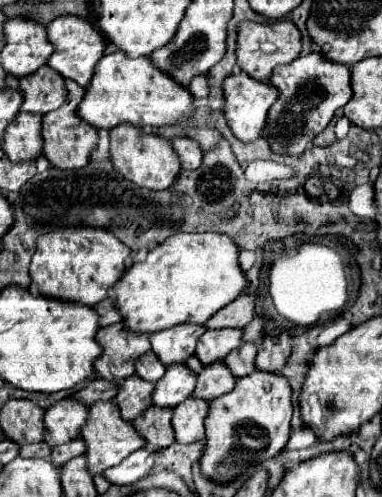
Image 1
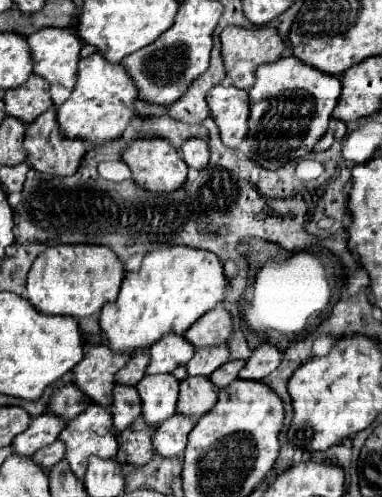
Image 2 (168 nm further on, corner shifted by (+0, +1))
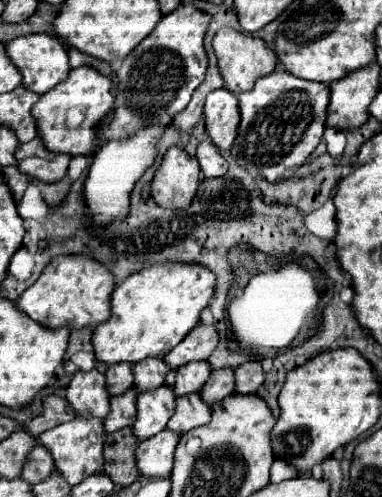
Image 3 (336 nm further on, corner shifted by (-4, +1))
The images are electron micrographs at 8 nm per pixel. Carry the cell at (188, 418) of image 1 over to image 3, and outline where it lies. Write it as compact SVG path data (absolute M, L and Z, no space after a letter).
M162 430L156 438L140 442L136 452L140 474L148 478L168 478L172 472L176 442L180 442L180 434L172 434L172 430Z

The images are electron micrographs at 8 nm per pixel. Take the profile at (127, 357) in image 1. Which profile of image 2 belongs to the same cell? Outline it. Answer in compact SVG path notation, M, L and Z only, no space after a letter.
M84 346L84 358L74 366L74 384L84 390L84 394L98 406L108 408L112 404L114 374L124 366L128 354L116 354L108 346Z

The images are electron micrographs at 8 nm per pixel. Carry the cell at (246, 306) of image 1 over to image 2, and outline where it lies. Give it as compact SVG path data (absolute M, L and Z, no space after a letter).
M220 304L206 312L194 326L184 334L186 342L190 342L194 348L210 348L226 344L226 340L232 334L232 318L228 310L224 310Z

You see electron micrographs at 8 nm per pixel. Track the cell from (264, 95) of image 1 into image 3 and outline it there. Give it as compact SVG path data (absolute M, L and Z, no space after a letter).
M226 88L210 92L204 106L204 118L212 142L220 150L230 150L238 136L238 124L240 124L238 96Z

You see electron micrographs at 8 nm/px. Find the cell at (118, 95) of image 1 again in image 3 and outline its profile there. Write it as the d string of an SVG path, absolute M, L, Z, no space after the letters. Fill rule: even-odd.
M80 66L74 68L68 78L64 82L60 82L54 90L46 92L40 96L38 104L34 106L32 114L38 120L38 132L42 136L42 140L46 142L48 150L52 152L64 152L70 156L78 156L78 154L92 154L94 150L98 150L100 146L106 144L106 140L98 138L96 134L96 124L100 124L114 106L114 94L112 94L112 78L98 72L92 66ZM74 108L86 108L84 110L84 118L78 126L70 126L68 122L68 114Z

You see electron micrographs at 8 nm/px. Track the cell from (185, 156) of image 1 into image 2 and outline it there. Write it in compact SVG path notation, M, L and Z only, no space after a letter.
M190 138L182 144L180 148L182 158L188 166L202 170L208 166L208 158L210 158L210 150L208 150L208 142L200 140L200 138Z

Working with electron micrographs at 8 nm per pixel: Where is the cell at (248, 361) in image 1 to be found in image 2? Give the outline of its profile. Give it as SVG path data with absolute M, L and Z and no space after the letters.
M232 360L232 362L226 362L222 364L218 370L214 370L214 374L210 374L210 382L216 386L216 388L226 388L232 380L238 378L238 370L244 366L242 360Z

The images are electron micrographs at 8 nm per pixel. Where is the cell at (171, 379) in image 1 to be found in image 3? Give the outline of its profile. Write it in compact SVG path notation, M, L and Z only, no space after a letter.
M158 386L148 394L140 394L138 414L132 424L134 434L140 440L158 434L166 428L168 418L172 418L172 410L176 410L176 394L172 394L172 386Z

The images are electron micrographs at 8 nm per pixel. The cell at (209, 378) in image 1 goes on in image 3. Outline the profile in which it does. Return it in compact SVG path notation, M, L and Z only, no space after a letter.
M196 392L176 400L176 412L166 428L184 434L196 426L204 426L208 420L210 420L210 406L200 398L200 392Z

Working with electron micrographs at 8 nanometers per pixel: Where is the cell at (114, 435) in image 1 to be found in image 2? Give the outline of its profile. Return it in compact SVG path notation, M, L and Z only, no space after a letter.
M90 404L82 414L78 414L74 420L66 422L66 428L58 436L66 444L66 462L70 464L70 470L76 474L76 478L84 478L86 468L88 468L88 458L98 456L98 458L114 458L118 450L116 442L116 432L112 430L112 416L96 404Z

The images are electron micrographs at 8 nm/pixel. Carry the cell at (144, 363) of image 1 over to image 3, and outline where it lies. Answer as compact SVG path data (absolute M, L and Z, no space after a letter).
M118 362L116 366L108 366L106 370L106 386L112 396L124 394L132 388L132 366L128 362Z

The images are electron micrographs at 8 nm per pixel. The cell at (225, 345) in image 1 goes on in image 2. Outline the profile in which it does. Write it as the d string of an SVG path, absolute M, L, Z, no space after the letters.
M228 346L196 350L194 356L186 362L186 372L188 376L210 376L224 362L228 362Z

